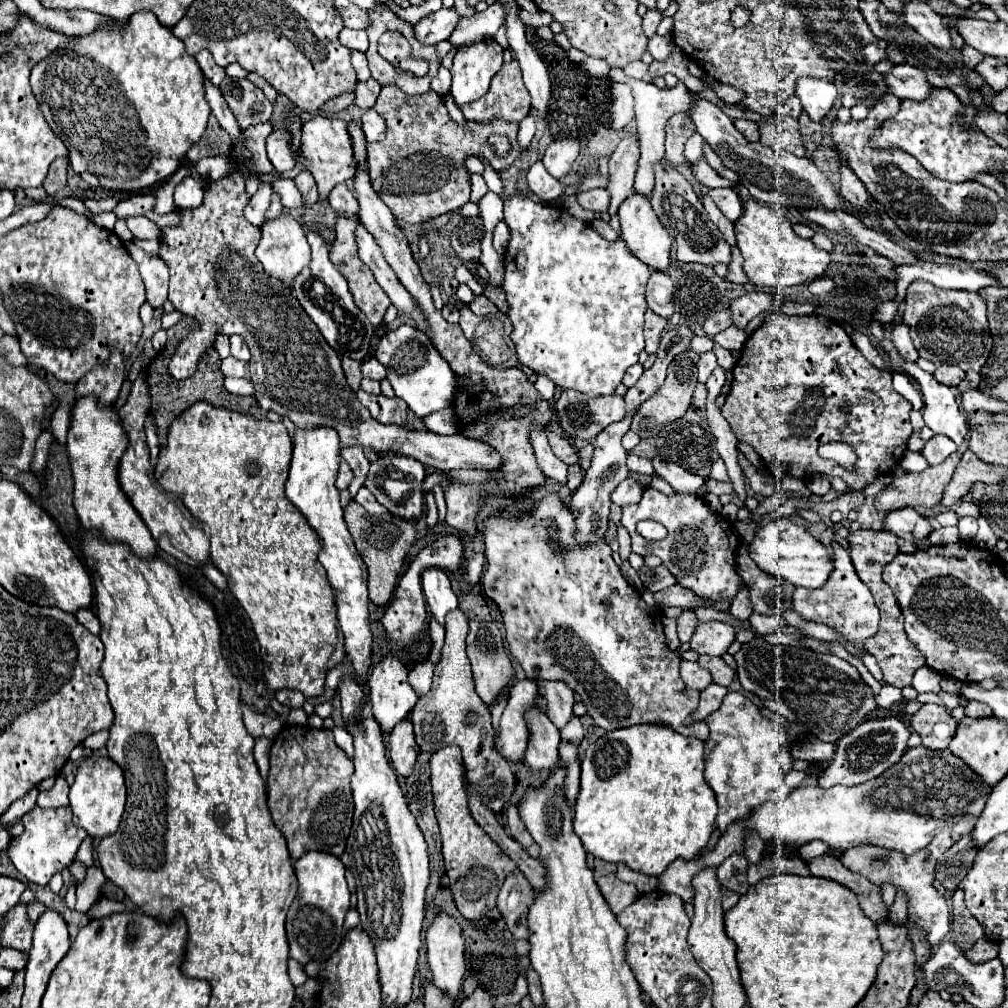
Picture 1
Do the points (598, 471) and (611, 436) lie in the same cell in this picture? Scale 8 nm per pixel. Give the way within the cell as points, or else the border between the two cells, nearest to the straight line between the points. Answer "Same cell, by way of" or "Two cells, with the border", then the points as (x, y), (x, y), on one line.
Same cell, by way of (610, 454)

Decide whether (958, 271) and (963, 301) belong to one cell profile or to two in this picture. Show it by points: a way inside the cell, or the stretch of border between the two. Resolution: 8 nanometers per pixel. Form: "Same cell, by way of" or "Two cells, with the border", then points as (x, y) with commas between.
Two cells, with the border (903, 301), (907, 286), (916, 279), (929, 281), (939, 288), (979, 293)

